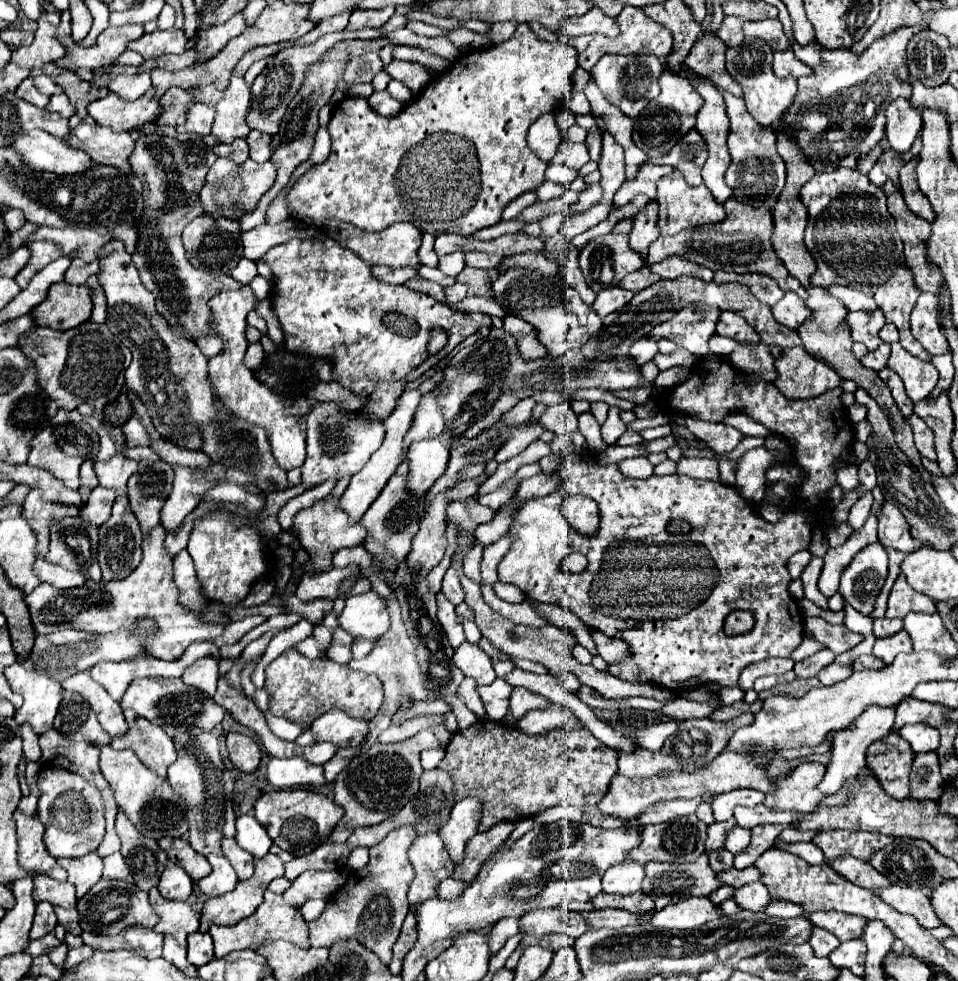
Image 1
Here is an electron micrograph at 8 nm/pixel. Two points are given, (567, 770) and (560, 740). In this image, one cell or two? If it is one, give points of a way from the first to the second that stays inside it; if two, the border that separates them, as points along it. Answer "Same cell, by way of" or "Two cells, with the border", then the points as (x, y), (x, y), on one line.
Same cell, by way of (552, 760)

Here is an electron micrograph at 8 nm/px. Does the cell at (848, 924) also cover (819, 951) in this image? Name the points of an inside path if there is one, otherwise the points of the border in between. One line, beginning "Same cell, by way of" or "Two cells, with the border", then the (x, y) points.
Two cells, with the border (813, 927), (819, 927), (820, 929), (825, 929), (826, 931), (829, 931), (833, 936), (836, 936), (841, 942)

